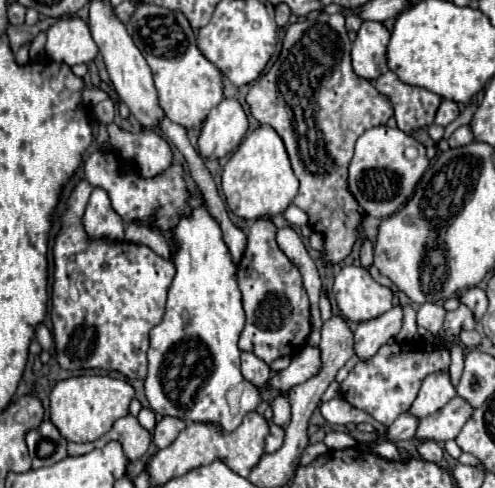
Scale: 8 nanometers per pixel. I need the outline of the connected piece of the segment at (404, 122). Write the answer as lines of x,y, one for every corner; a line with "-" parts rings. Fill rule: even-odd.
392,70
382,74
372,84
382,96
386,96
390,100
390,104
394,108
394,118
402,132
412,134
416,130
424,130
432,124
434,114
440,106
438,94
432,94
426,88
416,88
416,86
404,84

